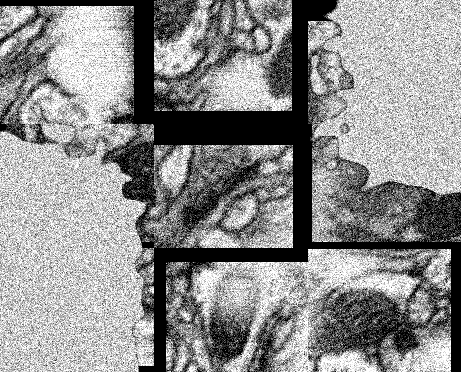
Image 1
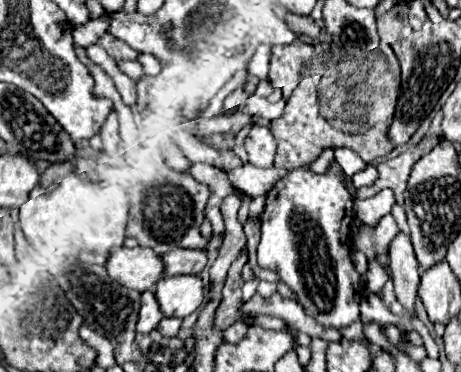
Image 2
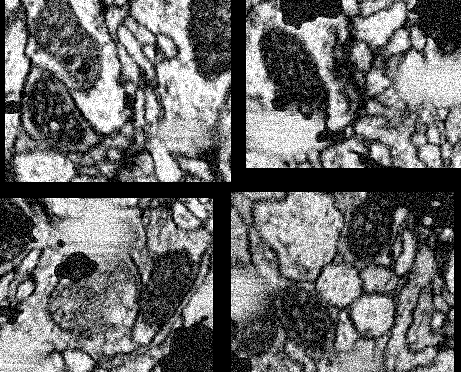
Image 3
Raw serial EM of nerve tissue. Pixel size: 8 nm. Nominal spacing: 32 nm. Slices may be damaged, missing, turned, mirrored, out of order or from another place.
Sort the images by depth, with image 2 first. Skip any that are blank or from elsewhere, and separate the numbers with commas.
2, 3, 1

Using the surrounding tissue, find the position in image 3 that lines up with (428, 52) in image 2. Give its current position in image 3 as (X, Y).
(165, 260)

